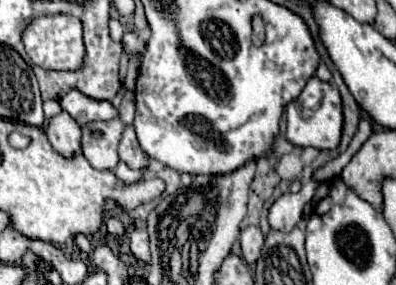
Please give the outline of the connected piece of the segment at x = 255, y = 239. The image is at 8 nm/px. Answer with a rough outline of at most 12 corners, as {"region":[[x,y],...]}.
{"region":[[255,225],[241,231],[243,259],[253,263],[261,255],[263,237]]}

